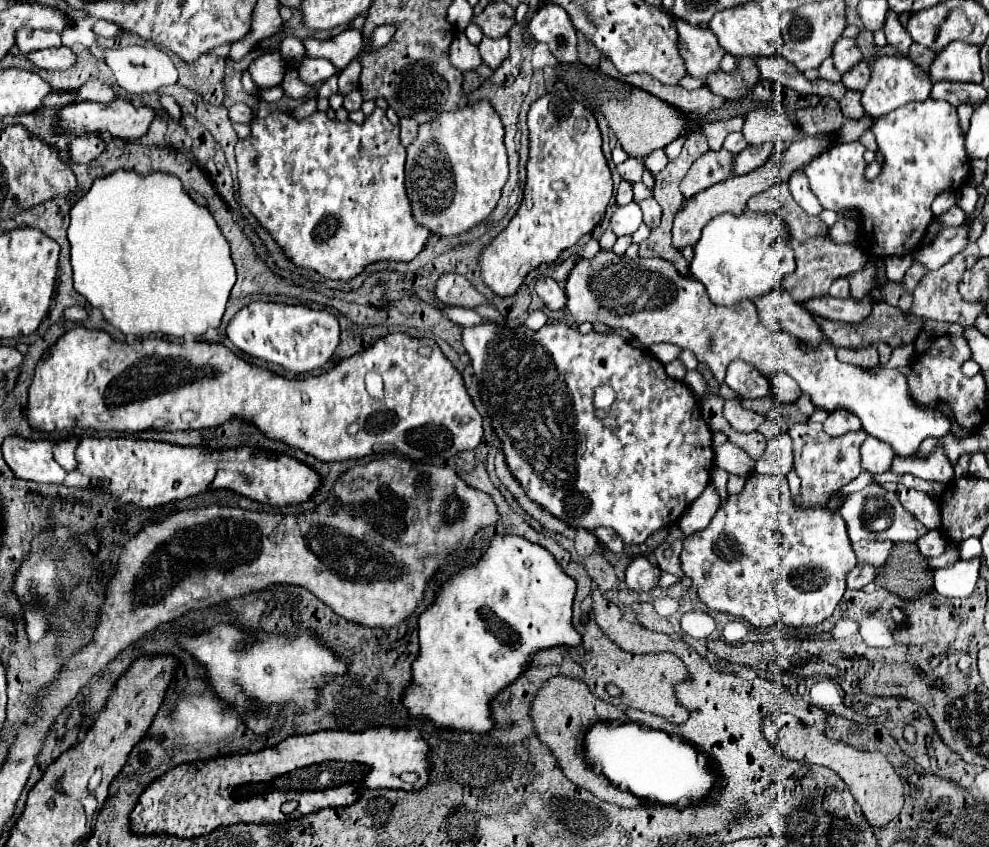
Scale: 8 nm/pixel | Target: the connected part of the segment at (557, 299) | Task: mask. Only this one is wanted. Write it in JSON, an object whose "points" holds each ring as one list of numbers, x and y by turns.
{"points":[[539,278,535,284,535,292,549,310,561,310,565,306,563,288,551,278]]}

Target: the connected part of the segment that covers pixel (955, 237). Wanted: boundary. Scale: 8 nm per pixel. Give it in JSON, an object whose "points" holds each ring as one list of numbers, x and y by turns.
{"points":[[965,222,959,228,943,228,943,236,939,236,939,240,935,240,935,244,923,246,923,250,919,254,913,254,913,262,919,262,921,266,925,266,929,272,939,270,941,266,945,266,955,254,963,252,965,248,965,238,967,238,967,228,969,224]]}

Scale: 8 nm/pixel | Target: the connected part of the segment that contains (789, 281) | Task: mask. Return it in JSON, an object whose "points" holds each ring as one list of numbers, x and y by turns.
{"points":[[815,236,805,242,805,250,795,250,795,272,787,274,781,282,781,288,791,294,797,304,821,298,829,292,829,286,837,278,845,278,851,272,857,272,865,266,867,254,857,244,837,244,829,236]]}

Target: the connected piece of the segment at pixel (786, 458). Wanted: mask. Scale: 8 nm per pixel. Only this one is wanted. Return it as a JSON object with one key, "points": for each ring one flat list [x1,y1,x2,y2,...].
{"points":[[787,432,777,434,767,442,765,454,755,464,755,472,759,474,779,474,787,476,793,468,793,454,791,454,791,438]]}

